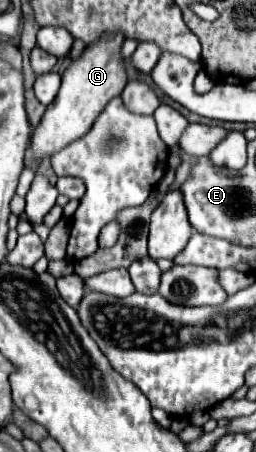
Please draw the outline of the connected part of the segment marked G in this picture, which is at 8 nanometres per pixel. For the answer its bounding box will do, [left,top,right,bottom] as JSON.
[31,37,127,165]

